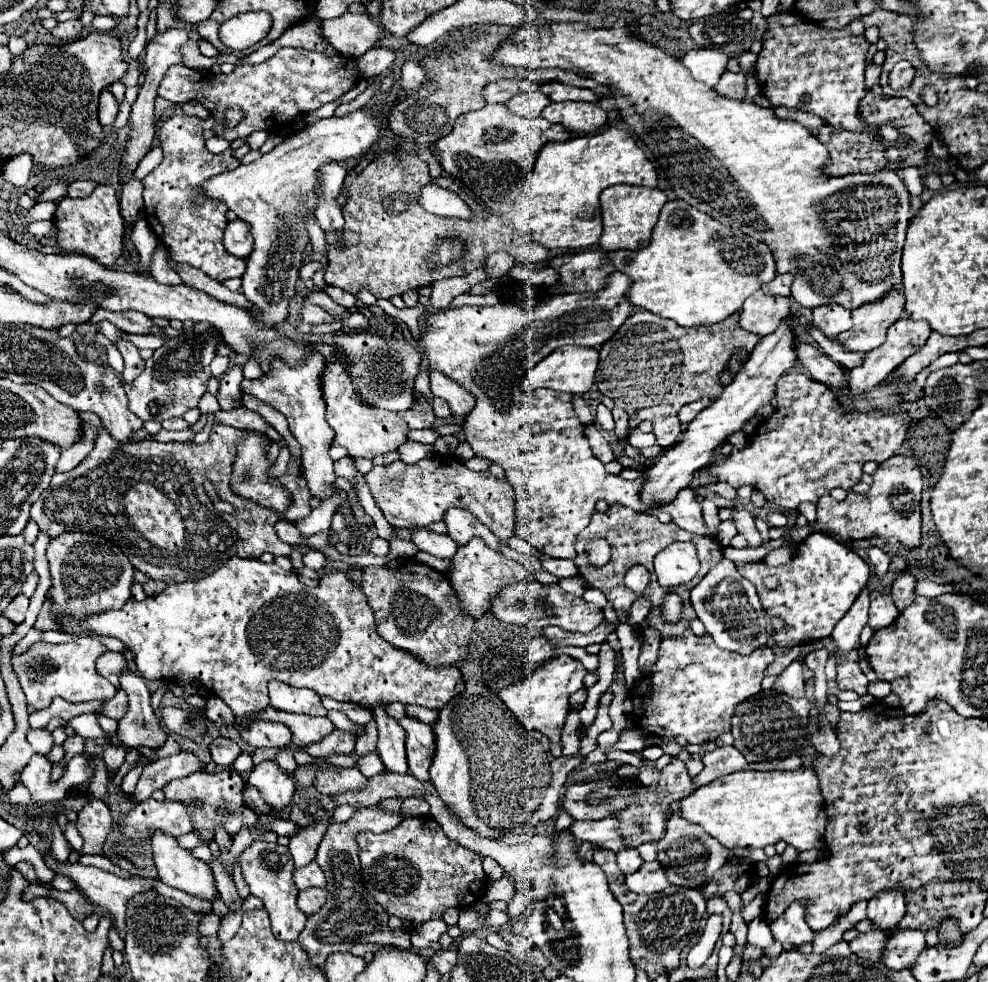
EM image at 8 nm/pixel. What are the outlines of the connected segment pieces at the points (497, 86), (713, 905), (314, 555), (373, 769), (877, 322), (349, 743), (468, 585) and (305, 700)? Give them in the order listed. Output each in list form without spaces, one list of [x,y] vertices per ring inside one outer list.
[[[500,80],[484,88],[484,98],[488,104],[496,104],[496,102],[508,102],[512,96],[518,96],[522,92],[536,92],[536,90],[540,90],[540,84],[530,80]]]
[[[712,896],[712,900],[706,900],[706,906],[708,906],[706,912],[726,912],[726,914],[730,914],[728,904],[722,896]]]
[[[310,549],[303,556],[303,562],[306,564],[306,568],[312,568],[312,570],[320,570],[322,566],[325,566],[326,558],[320,551]]]
[[[366,754],[366,756],[362,756],[360,760],[358,760],[358,770],[366,776],[366,778],[372,778],[372,776],[376,776],[376,774],[380,774],[380,772],[384,772],[384,764],[382,764],[382,760],[380,760],[380,756],[378,754]]]
[[[892,288],[878,304],[866,304],[852,312],[854,326],[836,336],[836,342],[850,352],[870,352],[884,344],[886,330],[902,316],[904,296],[900,288]]]
[[[334,730],[328,740],[318,742],[318,744],[310,744],[310,746],[296,746],[294,742],[286,744],[282,750],[290,750],[290,752],[308,752],[310,756],[318,758],[318,756],[326,756],[332,752],[340,752],[340,754],[350,754],[354,750],[354,742],[356,738],[350,732],[338,732]]]
[[[472,538],[466,546],[458,548],[456,556],[452,558],[452,564],[454,564],[454,570],[450,574],[450,582],[456,590],[456,594],[460,596],[464,610],[472,618],[480,618],[484,614],[490,600],[498,594],[500,588],[504,588],[506,584],[522,582],[522,580],[530,578],[530,572],[522,564],[502,556],[502,552],[488,548],[488,544],[484,544],[484,540],[480,540],[480,538]]]
[[[270,680],[270,706],[280,708],[282,712],[300,712],[308,716],[326,716],[326,708],[320,702],[320,696],[308,688],[296,688],[284,682]]]

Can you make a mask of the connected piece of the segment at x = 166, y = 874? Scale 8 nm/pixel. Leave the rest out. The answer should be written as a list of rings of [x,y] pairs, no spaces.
[[[154,832],[150,838],[158,878],[192,896],[210,900],[216,894],[214,876],[206,862],[192,856],[192,850],[180,848],[178,838]]]

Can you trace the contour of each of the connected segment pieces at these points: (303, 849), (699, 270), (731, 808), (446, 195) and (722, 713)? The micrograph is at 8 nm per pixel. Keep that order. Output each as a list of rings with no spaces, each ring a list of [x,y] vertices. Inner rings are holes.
[[[318,822],[314,826],[308,826],[308,828],[300,828],[292,838],[290,838],[290,854],[294,858],[294,868],[300,868],[300,866],[306,866],[308,862],[314,860],[314,852],[322,840],[326,832],[326,824],[324,822]]]
[[[684,200],[664,204],[646,248],[636,252],[616,250],[608,258],[620,272],[632,278],[632,288],[626,296],[634,306],[672,318],[684,328],[722,322],[738,312],[750,294],[776,276],[772,250],[764,242],[724,228],[708,214],[684,204]]]
[[[812,768],[794,772],[772,770],[740,770],[716,778],[714,782],[696,788],[680,800],[682,816],[688,822],[700,824],[726,848],[756,850],[784,840],[798,852],[808,848],[824,848],[824,798],[818,778]]]
[[[430,182],[422,188],[420,204],[424,206],[424,210],[428,210],[436,216],[442,216],[442,218],[470,220],[474,216],[472,208],[458,194],[454,194],[450,190],[444,190],[434,182]]]
[[[686,632],[678,638],[662,638],[662,642],[654,672],[642,680],[636,690],[632,690],[634,714],[638,714],[636,724],[656,736],[672,738],[682,734],[690,744],[716,740],[720,734],[730,732],[734,706],[760,692],[762,676],[774,660],[774,650],[768,646],[742,656],[718,648],[708,634],[696,636]],[[662,642],[676,642],[664,658]]]

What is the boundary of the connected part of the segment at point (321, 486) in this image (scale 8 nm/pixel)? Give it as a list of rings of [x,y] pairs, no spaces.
[[[312,354],[304,366],[300,368],[288,368],[282,362],[274,362],[272,364],[272,372],[264,374],[258,380],[242,380],[242,392],[256,396],[258,400],[262,400],[264,404],[276,408],[278,412],[282,412],[288,420],[290,432],[292,436],[298,440],[298,444],[302,446],[302,466],[304,466],[304,476],[308,480],[310,492],[312,496],[324,500],[330,494],[336,492],[336,488],[332,486],[334,482],[334,468],[332,468],[332,460],[328,456],[328,448],[332,442],[332,428],[328,426],[324,412],[326,412],[326,404],[322,400],[322,390],[320,390],[320,376],[322,376],[324,364],[322,364],[322,356],[320,354]]]

